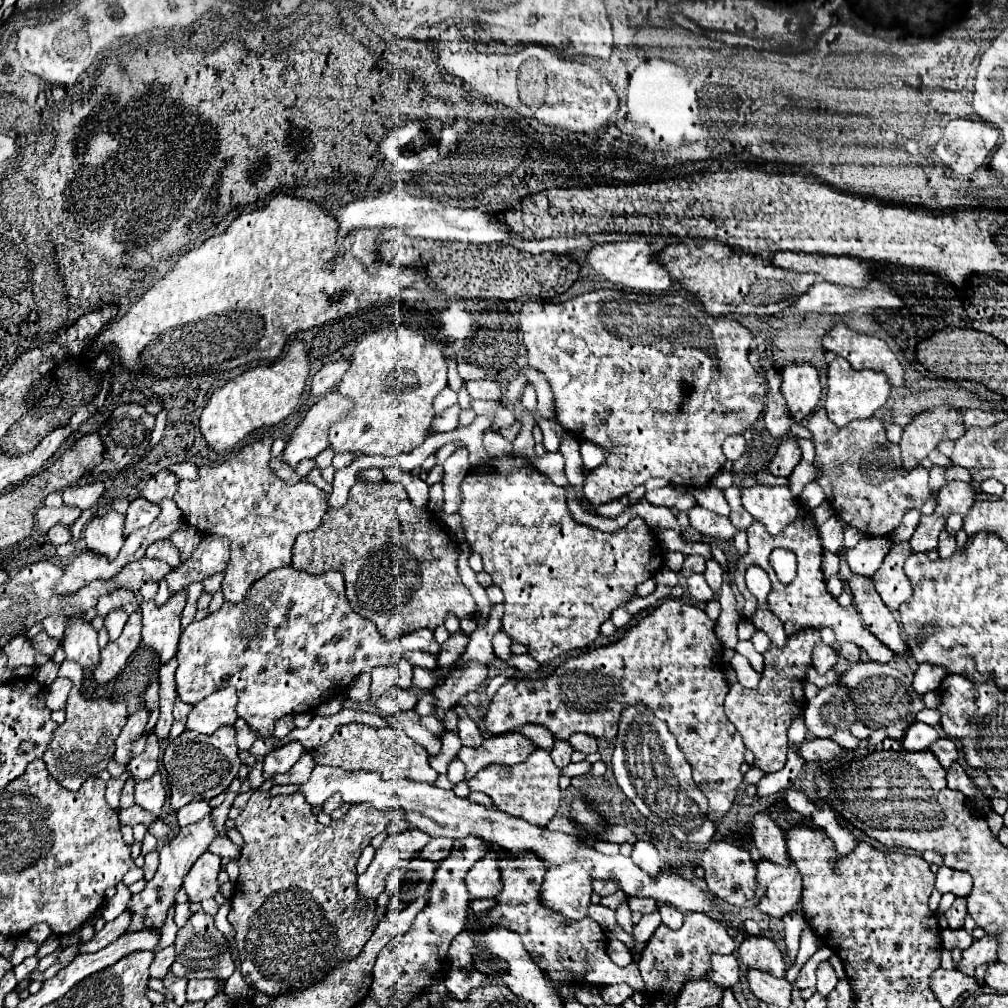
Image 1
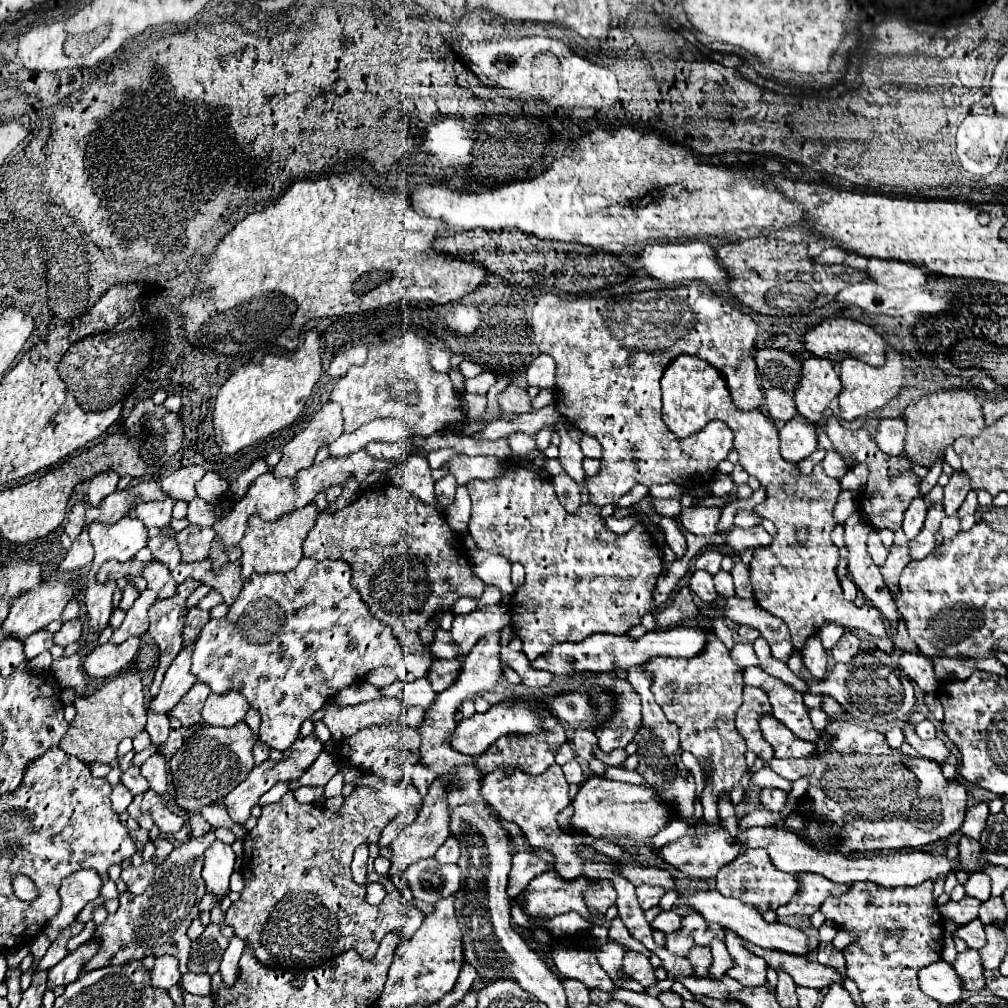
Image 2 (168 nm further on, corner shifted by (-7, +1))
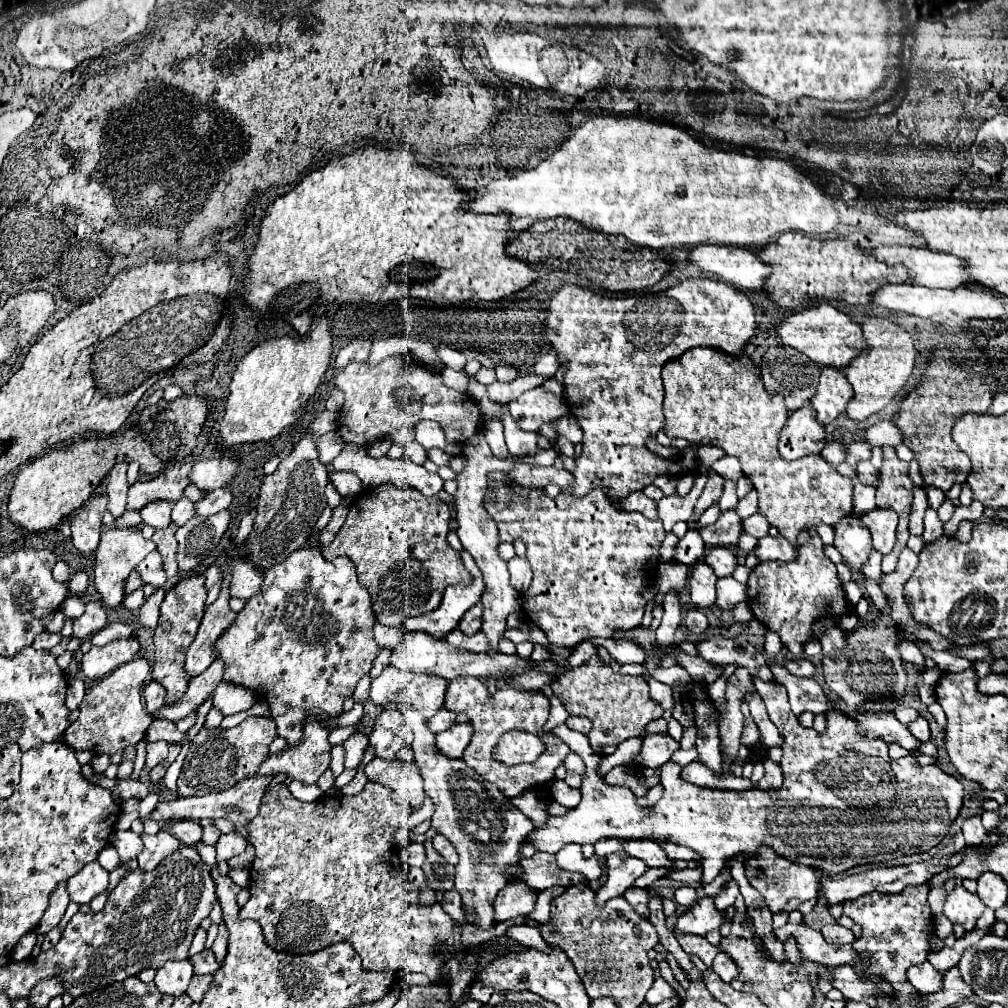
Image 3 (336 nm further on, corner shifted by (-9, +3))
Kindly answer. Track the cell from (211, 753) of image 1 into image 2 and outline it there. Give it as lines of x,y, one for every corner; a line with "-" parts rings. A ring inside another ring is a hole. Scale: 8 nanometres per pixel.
238,722
232,728
200,726
196,732
192,732
170,760
172,784
176,788
176,804
186,812
200,812
214,800
224,798
226,792
246,780
248,772
254,768
254,742
256,738
252,736
246,722

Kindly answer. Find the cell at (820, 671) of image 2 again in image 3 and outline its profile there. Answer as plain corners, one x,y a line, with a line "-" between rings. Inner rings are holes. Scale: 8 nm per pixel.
786,658
786,660
784,660
784,668
786,668
790,674
794,674
794,676
808,676
808,678
814,676
814,672
816,672
814,664
808,662
808,660
804,660
804,658
798,658
798,660

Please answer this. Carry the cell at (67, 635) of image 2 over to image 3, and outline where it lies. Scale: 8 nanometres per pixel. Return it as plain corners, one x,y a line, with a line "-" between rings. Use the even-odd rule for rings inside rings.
88,602
86,612
74,620
74,638
86,640
108,624
106,610
98,602

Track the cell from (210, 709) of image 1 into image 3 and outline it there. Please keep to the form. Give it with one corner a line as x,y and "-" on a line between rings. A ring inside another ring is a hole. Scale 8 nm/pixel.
220,682
214,692
214,706
220,708
226,716
250,710
256,702
258,702
258,698
252,690
230,684
230,682

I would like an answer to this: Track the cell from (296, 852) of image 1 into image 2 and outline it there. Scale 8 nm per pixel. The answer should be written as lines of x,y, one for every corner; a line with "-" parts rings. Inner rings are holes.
368,786
354,788
338,814
328,812
320,804
298,804
290,790
282,796
280,802
262,806
262,814
256,826
244,838
244,890
240,900
228,908
226,924
234,928
236,936
250,944
250,950
260,964
290,972
318,968
350,948
354,948
362,958
372,958
378,950
380,938
390,930
400,930
402,940
408,940
420,928
424,912
418,912
414,904
408,904
392,880
388,876
376,874
372,868
372,862
378,856
380,834
396,814
398,812
392,806
374,800
-
362,842
370,846
368,874
364,884
356,884
350,874
350,862
354,848
-
370,882
378,882
386,888
386,898
378,906
366,902
366,886

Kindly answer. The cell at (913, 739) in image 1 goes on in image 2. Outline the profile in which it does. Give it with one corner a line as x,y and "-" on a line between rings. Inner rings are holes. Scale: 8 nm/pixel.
922,720
920,724
916,724
916,734
922,738
922,740
926,740
926,738
934,738
936,736
936,730
934,730
934,724
930,722
930,720

